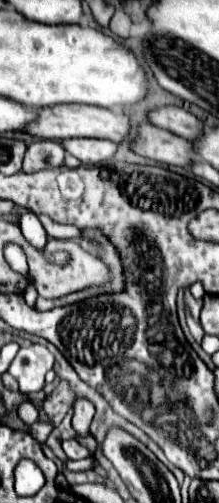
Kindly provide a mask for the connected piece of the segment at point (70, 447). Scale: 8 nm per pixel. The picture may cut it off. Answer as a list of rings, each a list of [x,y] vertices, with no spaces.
[[[76,439],[62,441],[62,449],[68,455],[68,459],[86,459],[86,457],[90,457],[90,449],[86,445],[78,443]]]

